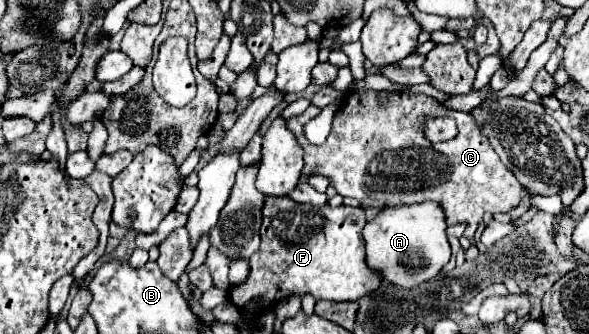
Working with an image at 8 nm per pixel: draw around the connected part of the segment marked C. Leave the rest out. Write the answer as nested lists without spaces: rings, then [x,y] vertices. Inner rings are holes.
[[[352,91],[342,101],[340,109],[334,115],[332,131],[324,145],[312,145],[304,137],[304,125],[306,121],[314,119],[320,113],[318,107],[310,105],[302,115],[288,119],[290,131],[298,137],[300,145],[304,147],[304,173],[322,173],[332,179],[334,189],[342,197],[354,197],[360,201],[362,207],[388,207],[388,205],[410,205],[420,203],[426,199],[442,203],[446,211],[446,223],[460,225],[466,223],[464,237],[472,239],[478,223],[482,221],[484,213],[508,213],[520,203],[522,187],[514,179],[514,175],[508,171],[508,167],[498,159],[496,151],[492,149],[490,141],[482,131],[478,129],[474,117],[464,111],[452,111],[442,107],[436,99],[422,95],[422,93],[392,93],[386,103],[378,103],[378,91]],[[426,115],[448,115],[456,117],[460,135],[452,141],[444,143],[430,143],[422,135],[422,119]]]

